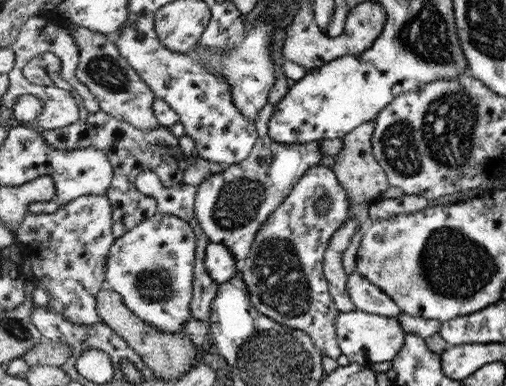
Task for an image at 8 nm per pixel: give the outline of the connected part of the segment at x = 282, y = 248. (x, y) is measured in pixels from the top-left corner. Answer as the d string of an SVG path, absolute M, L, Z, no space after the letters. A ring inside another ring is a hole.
M314 166L301 177L301 181L293 187L293 191L286 197L281 207L266 219L264 226L257 232L249 258L240 262L241 280L249 289L254 308L280 324L286 324L290 328L300 328L309 333L316 347L328 358L334 359L337 359L342 351L336 327L340 311L329 292L329 282L324 272L324 256L334 234L353 216L353 202L349 190L342 187L334 170L326 166ZM322 197L328 197L330 201L330 208L326 214L318 214L314 210L318 198L322 199Z

